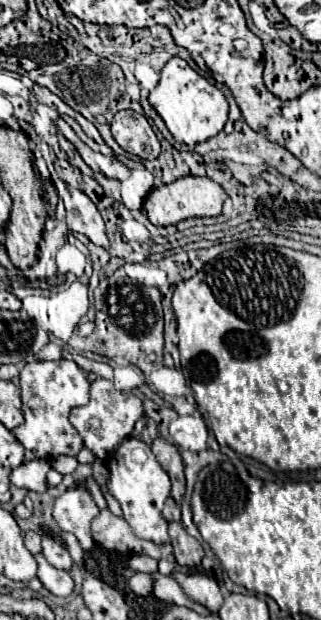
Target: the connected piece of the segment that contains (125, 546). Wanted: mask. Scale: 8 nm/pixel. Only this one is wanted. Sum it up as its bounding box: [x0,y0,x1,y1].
[91,509,173,561]

